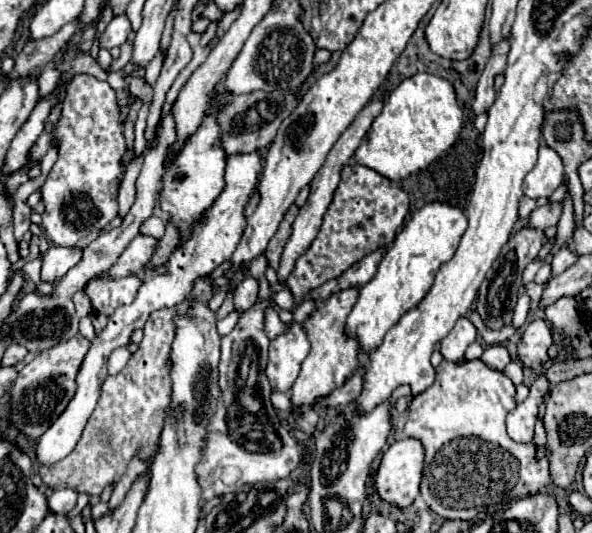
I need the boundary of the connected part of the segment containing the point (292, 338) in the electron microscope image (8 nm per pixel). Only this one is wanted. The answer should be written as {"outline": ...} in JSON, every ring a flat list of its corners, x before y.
{"outline":[[301,322,289,324,289,330,269,346,269,362,267,362,267,378,271,382,273,392,289,392,295,378,299,376,301,362,309,354,309,338,303,330]]}

